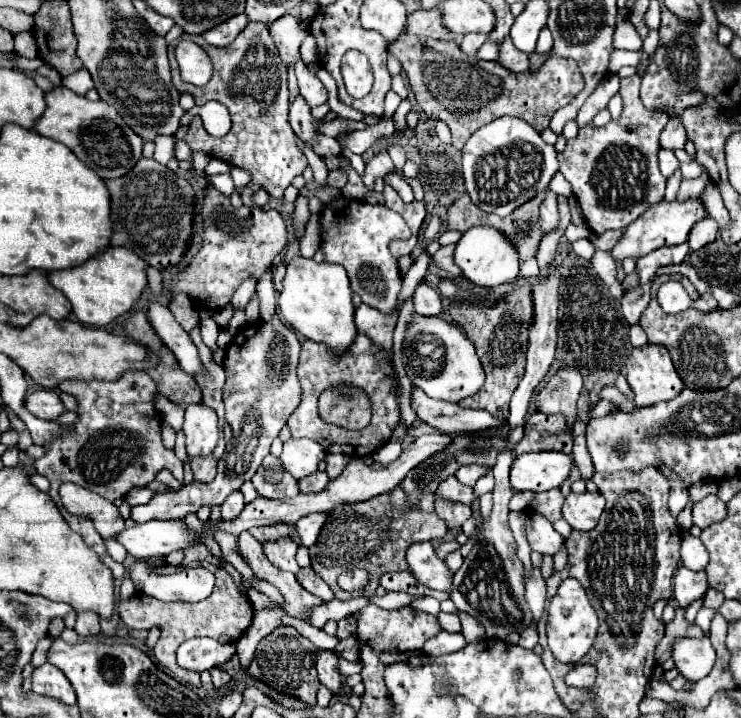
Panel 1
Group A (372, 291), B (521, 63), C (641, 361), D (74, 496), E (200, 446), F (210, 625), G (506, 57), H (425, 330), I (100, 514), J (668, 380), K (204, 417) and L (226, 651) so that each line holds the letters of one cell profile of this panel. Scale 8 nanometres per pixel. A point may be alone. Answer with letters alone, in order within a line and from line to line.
A
B G
C J
D I
E K
F
H
L

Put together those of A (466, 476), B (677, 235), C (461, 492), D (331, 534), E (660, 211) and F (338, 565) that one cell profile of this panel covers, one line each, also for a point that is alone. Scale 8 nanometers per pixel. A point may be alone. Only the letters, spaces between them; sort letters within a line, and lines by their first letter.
A
B E
C
D F

